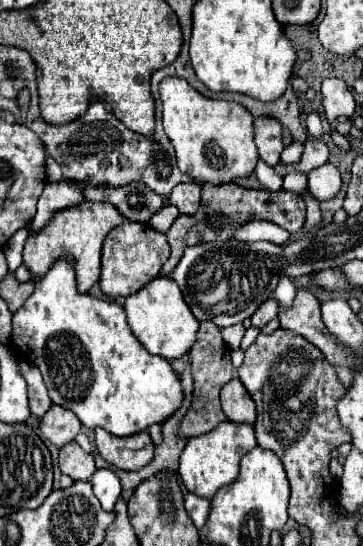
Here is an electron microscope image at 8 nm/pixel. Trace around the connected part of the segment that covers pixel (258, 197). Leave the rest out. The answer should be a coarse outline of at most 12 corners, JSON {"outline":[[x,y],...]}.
{"outline":[[201,184],[201,206],[167,232],[171,274],[185,246],[227,242],[249,220],[295,234],[305,202],[291,190]]}

